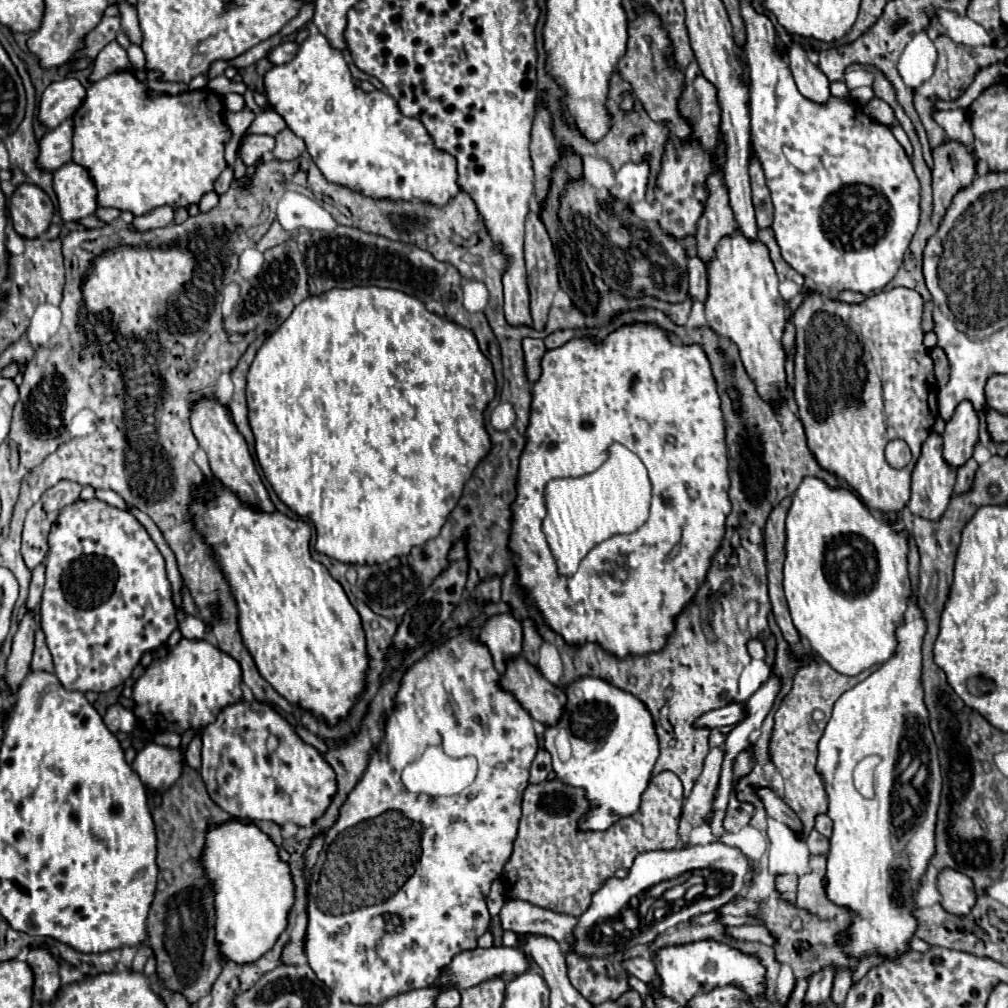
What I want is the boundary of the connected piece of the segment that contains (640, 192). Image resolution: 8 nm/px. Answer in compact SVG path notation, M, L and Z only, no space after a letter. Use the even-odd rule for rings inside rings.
M631 162L623 164L621 170L615 174L617 184L609 190L611 198L627 204L627 208L633 208L635 202L645 198L647 176L649 176L647 162L641 162L641 164L631 164Z

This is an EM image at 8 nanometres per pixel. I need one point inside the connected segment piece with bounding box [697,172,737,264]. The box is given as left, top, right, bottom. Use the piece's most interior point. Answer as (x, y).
(718, 219)

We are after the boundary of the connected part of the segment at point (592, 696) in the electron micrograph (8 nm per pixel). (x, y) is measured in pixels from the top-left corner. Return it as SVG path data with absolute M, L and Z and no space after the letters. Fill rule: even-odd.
M601 678L575 680L575 684L565 688L565 694L567 694L567 704L565 704L563 716L559 718L559 722L555 726L547 726L545 736L543 736L543 746L553 758L553 772L557 774L557 778L563 780L563 784L567 784L567 786L585 790L589 810L585 812L583 820L579 822L579 830L605 832L617 820L621 820L625 816L633 816L641 806L641 796L647 790L647 784L649 784L651 772L653 772L653 764L659 756L653 720L651 720L651 714L647 712L647 708L635 696L607 684ZM559 730L565 730L569 734L569 742L571 742L571 758L567 762L561 762L555 752L555 736Z

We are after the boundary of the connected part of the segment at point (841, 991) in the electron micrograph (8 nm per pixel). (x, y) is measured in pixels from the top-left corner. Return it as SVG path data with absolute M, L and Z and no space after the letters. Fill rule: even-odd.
M839 968L839 972L837 972L837 976L835 976L835 982L833 982L833 992L831 992L831 998L833 998L833 1002L835 1004L841 1004L843 1000L845 1000L845 996L847 996L847 992L849 992L849 988L851 988L851 978L853 978L853 968Z

